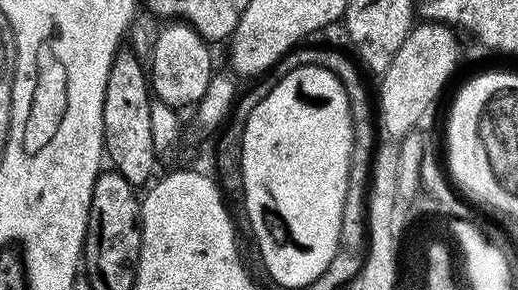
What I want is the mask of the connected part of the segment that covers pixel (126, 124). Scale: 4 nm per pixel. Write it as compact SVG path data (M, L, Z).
M126 48L118 49L113 55L113 63L107 76L107 88L103 96L103 132L105 133L104 157L111 161L112 169L118 170L124 178L135 188L140 182L148 183L154 177L153 165L159 159L159 153L151 136L151 106L154 99L151 97L150 79L147 77L146 67Z

